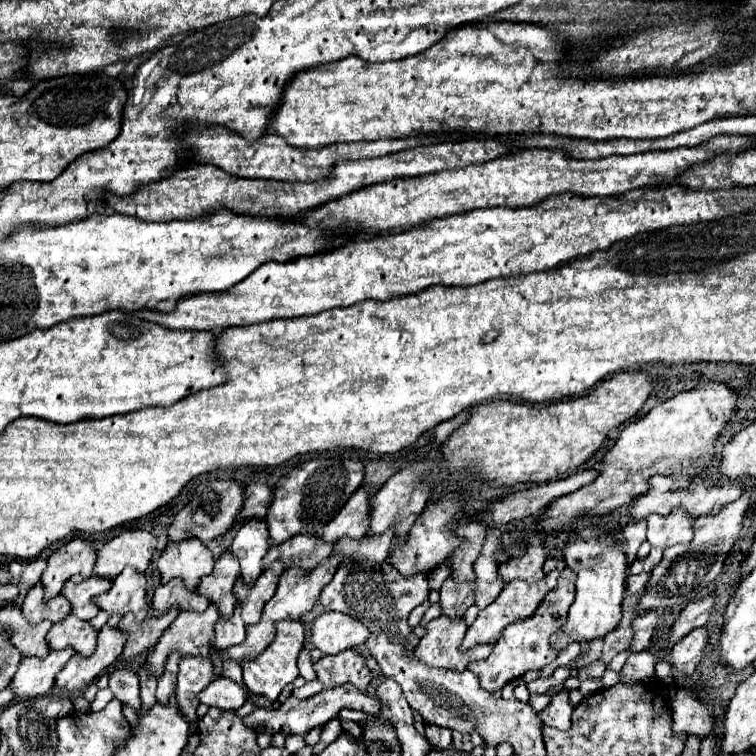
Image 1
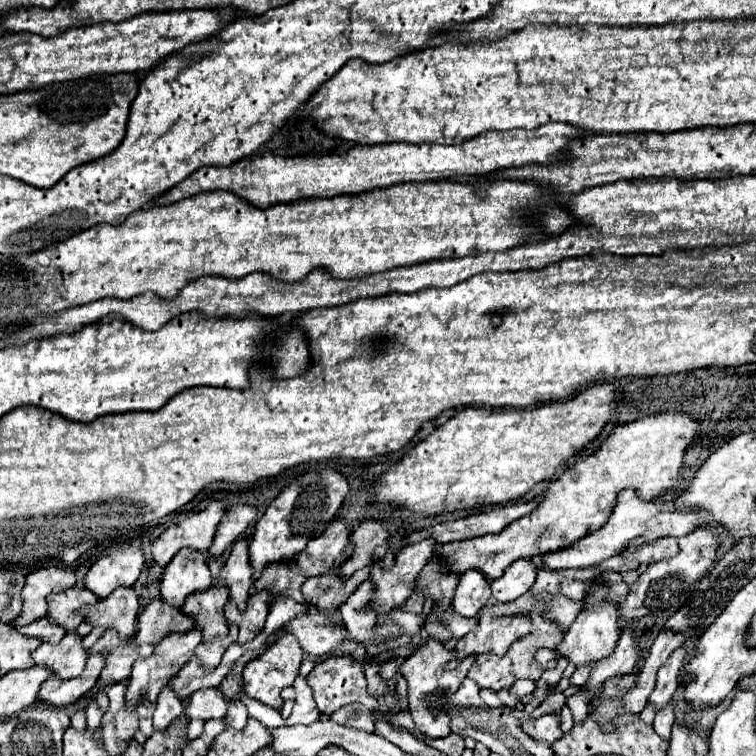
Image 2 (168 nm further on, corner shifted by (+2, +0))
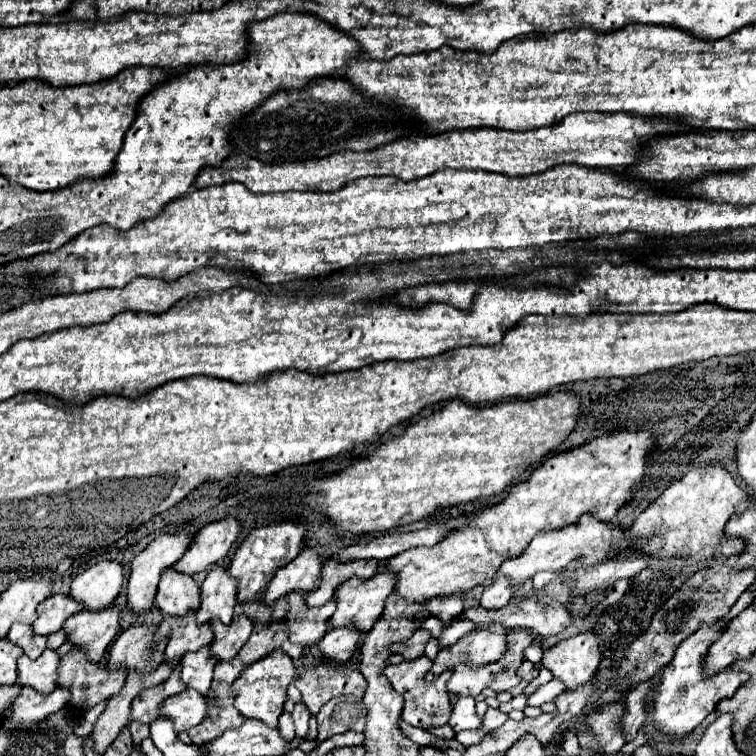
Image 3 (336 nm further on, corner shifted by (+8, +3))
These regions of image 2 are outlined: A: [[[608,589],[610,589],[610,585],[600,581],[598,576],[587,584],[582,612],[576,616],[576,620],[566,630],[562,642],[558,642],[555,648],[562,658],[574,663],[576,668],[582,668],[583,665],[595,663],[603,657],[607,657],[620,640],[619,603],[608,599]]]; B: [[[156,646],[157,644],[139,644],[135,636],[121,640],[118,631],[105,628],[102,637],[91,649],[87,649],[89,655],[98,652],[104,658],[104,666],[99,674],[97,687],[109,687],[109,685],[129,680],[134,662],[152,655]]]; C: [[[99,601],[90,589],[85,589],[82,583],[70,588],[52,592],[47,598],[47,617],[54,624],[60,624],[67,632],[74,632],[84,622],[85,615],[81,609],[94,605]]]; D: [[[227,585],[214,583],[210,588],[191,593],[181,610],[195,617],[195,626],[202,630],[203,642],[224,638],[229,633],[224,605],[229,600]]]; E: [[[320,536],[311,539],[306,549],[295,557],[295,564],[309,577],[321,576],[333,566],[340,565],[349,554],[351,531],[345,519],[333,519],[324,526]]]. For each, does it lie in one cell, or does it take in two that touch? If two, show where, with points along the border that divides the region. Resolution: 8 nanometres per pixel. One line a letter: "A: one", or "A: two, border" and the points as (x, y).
A: one
B: one
C: one
D: one
E: one

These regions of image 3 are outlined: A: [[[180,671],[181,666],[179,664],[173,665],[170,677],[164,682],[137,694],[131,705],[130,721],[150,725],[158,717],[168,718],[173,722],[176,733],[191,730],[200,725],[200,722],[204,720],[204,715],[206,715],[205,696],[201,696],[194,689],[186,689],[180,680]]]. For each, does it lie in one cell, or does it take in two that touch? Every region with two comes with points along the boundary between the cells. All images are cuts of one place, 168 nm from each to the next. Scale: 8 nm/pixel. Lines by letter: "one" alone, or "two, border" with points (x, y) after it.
A: two, border (186, 689), (170, 696), (159, 707), (160, 716)

